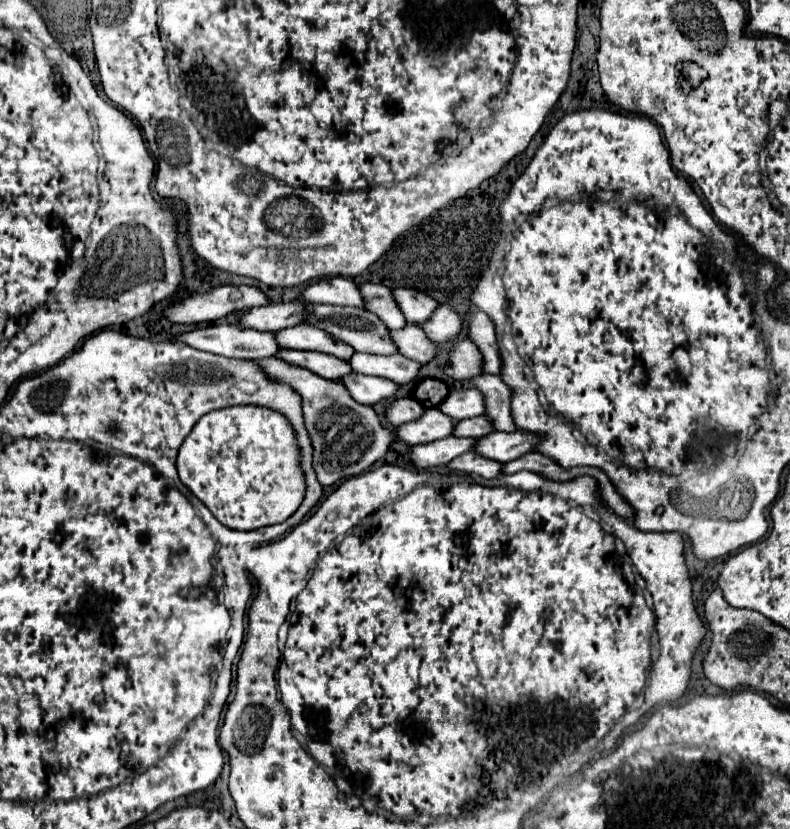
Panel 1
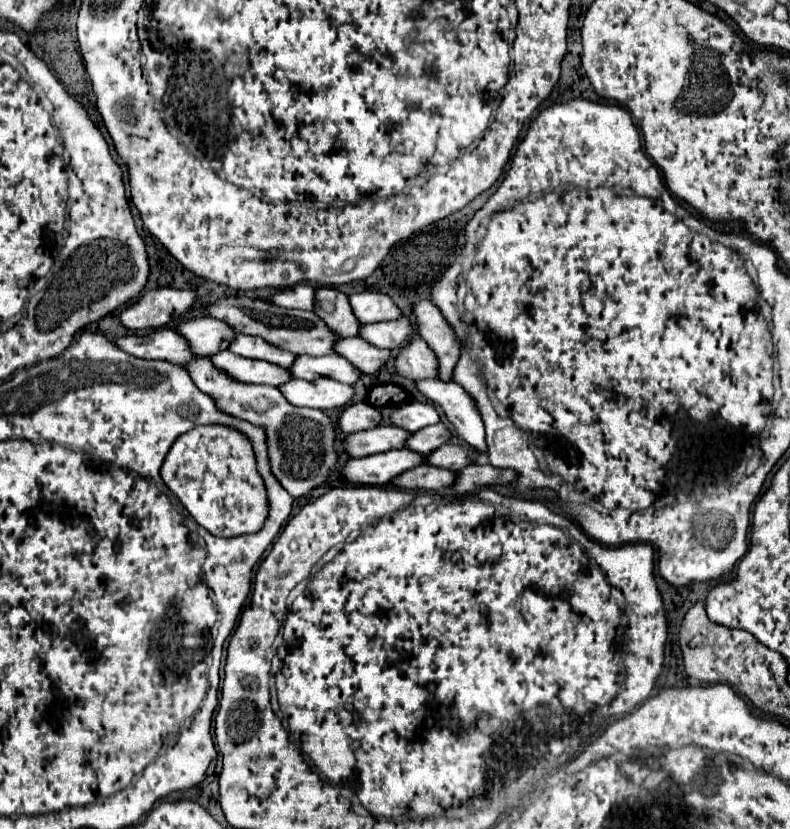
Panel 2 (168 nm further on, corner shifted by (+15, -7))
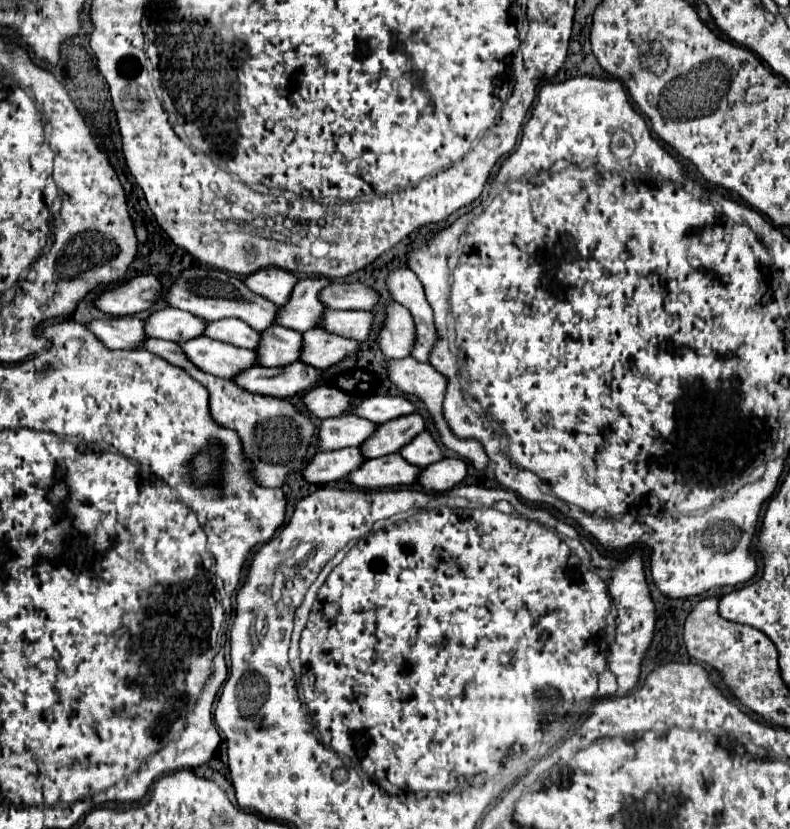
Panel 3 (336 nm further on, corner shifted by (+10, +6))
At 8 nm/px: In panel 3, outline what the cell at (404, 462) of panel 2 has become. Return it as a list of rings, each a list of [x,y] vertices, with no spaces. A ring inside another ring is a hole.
[[[342,448],[334,452],[320,452],[306,462],[302,478],[308,484],[328,484],[346,478],[364,462],[364,456],[358,448]]]

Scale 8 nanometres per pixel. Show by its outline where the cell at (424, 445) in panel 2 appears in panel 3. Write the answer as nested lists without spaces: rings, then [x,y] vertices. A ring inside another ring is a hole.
[[[406,414],[402,418],[380,424],[374,434],[366,442],[362,442],[360,450],[362,454],[366,454],[366,458],[394,454],[420,432],[424,432],[424,418],[420,414]]]

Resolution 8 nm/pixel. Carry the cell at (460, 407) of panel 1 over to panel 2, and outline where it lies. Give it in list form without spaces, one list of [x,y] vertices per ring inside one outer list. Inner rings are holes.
[[[413,401],[409,405],[405,403],[399,409],[395,409],[393,415],[391,415],[391,421],[393,421],[393,425],[403,427],[403,429],[413,433],[413,431],[419,431],[419,429],[423,429],[427,425],[439,423],[441,417],[439,417],[439,413],[437,413],[437,409],[433,405]]]

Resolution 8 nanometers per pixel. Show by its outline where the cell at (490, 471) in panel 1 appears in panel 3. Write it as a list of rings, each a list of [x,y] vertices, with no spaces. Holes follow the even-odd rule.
[[[388,454],[362,462],[362,466],[354,470],[346,482],[356,488],[394,488],[412,486],[418,474],[418,466],[410,466],[404,458],[398,458],[398,454]]]

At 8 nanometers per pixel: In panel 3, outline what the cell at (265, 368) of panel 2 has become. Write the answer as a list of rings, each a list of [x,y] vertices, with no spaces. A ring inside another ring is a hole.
[[[192,338],[190,342],[180,342],[180,350],[186,352],[186,358],[200,370],[220,376],[232,378],[234,374],[254,366],[254,350],[222,344],[212,338]]]

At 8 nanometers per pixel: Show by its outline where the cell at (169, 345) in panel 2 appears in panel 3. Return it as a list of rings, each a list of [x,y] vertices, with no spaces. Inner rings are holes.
[[[122,316],[122,318],[106,318],[106,320],[92,320],[86,324],[90,332],[96,334],[96,338],[108,348],[118,350],[126,348],[132,350],[138,344],[146,340],[144,334],[144,322],[134,316]]]

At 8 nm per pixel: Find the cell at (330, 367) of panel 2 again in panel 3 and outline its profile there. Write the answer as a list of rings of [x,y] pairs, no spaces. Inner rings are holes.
[[[270,326],[260,334],[262,346],[258,346],[256,362],[262,366],[284,366],[300,356],[302,348],[302,334],[282,326]]]

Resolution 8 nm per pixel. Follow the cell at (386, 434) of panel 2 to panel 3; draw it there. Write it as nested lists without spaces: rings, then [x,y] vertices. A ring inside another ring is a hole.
[[[342,414],[338,418],[322,420],[318,428],[316,450],[330,452],[350,446],[360,446],[374,430],[376,430],[374,422],[368,422],[354,414]]]

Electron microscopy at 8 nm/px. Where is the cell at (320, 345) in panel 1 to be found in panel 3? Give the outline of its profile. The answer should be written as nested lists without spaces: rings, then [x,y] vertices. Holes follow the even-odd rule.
[[[222,318],[216,322],[208,322],[204,336],[226,342],[226,344],[234,344],[238,348],[256,348],[260,342],[260,336],[256,330],[250,330],[250,326],[246,326],[246,322],[236,320],[236,318]]]

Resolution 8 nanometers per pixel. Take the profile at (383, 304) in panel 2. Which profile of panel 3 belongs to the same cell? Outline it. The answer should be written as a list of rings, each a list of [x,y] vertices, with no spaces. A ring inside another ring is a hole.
[[[328,284],[318,294],[322,306],[330,310],[372,310],[380,302],[378,294],[364,284]]]

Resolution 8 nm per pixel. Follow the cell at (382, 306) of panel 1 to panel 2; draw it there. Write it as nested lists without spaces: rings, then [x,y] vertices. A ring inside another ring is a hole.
[[[319,287],[315,299],[315,313],[329,325],[329,329],[337,331],[341,337],[357,337],[361,323],[357,323],[357,317],[349,307],[349,297],[343,291]]]

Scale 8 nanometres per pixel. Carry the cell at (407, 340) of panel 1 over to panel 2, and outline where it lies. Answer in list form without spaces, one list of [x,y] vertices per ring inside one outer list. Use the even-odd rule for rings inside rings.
[[[349,337],[341,339],[335,345],[337,355],[351,361],[357,369],[365,373],[377,373],[385,363],[391,359],[391,351],[385,351],[381,347],[373,347],[371,343],[365,343],[361,337]]]

